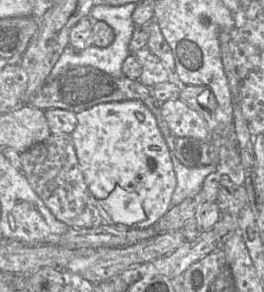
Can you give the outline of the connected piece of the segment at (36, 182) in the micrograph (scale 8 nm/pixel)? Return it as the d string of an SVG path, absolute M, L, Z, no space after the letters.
M50 134L45 140L20 153L21 172L32 189L51 211L54 217L72 228L92 228L102 225L99 204L90 193L78 163L70 134Z

